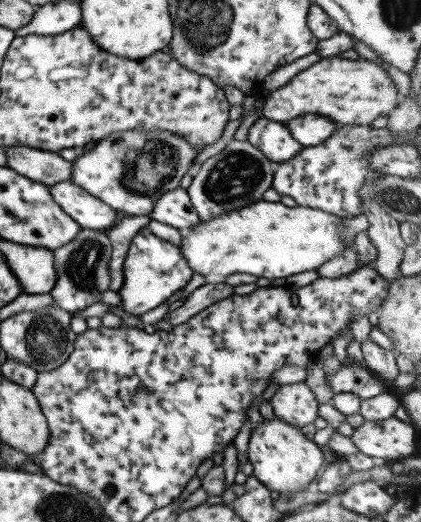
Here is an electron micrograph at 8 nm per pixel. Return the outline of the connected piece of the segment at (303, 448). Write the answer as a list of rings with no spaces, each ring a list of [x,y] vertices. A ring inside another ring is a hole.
[[[279,418],[262,419],[261,424],[250,432],[248,437],[246,457],[253,467],[253,476],[268,490],[275,493],[290,493],[303,491],[318,475],[324,464],[323,454],[319,446],[307,440],[300,432],[300,428],[293,427]]]

